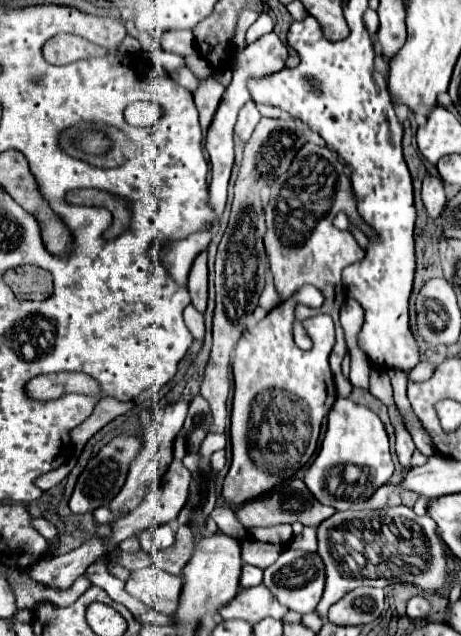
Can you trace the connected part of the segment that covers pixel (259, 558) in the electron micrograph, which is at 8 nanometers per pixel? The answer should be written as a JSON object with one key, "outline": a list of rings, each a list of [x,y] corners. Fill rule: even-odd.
{"outline":[[[252,537],[242,541],[242,561],[248,565],[256,565],[260,569],[266,569],[268,565],[272,565],[282,551],[284,551],[284,547],[280,547],[280,545],[260,543]]]}

